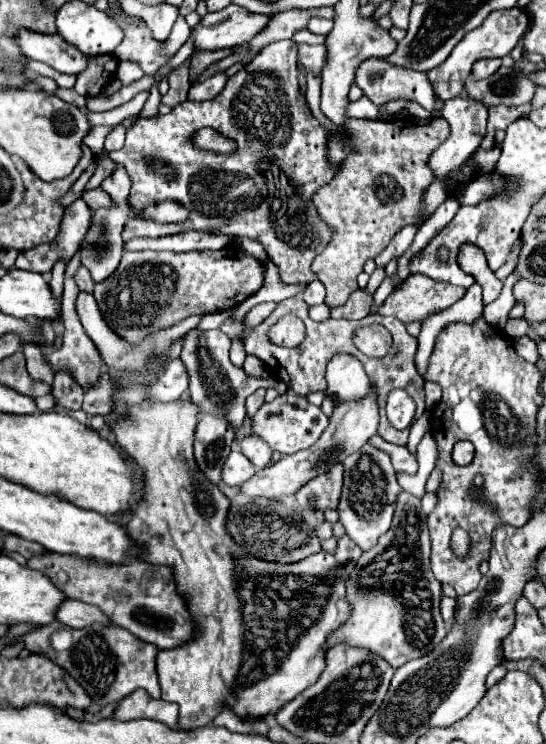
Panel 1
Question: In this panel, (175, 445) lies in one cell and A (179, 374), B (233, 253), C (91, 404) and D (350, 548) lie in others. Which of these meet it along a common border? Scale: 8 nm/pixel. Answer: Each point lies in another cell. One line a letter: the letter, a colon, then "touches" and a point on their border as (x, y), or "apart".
A: touches (155, 382)
B: touches (123, 337)
C: touches (111, 393)
D: touches (338, 560)

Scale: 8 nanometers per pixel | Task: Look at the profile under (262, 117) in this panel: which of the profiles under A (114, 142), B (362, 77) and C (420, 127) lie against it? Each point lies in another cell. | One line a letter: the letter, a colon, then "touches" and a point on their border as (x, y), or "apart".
A: touches (123, 145)
B: apart
C: touches (324, 221)

